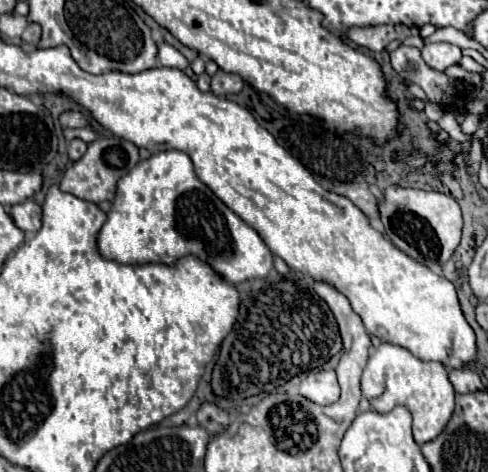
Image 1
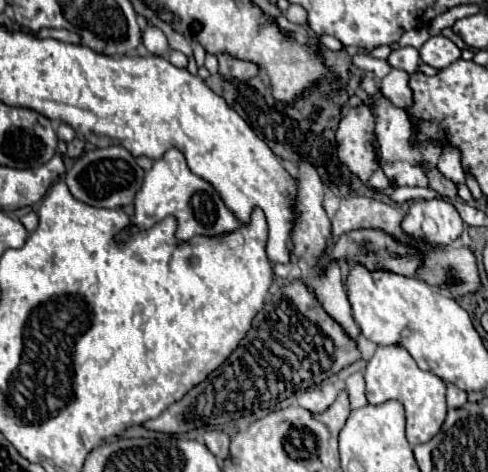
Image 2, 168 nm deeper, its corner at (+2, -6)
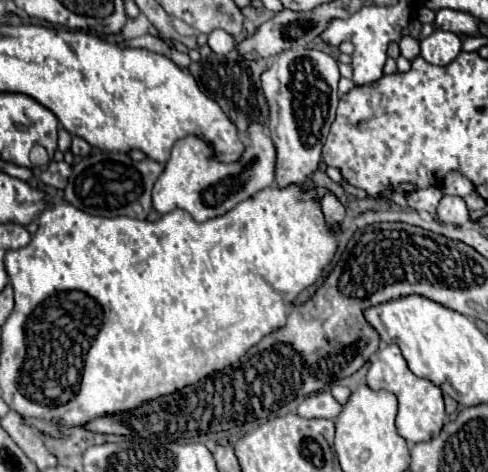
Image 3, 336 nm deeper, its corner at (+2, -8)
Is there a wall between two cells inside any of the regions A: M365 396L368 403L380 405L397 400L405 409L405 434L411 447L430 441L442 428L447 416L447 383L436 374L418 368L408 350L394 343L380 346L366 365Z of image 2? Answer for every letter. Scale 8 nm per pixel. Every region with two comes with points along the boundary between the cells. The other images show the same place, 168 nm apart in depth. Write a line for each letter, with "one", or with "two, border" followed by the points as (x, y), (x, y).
A: one

